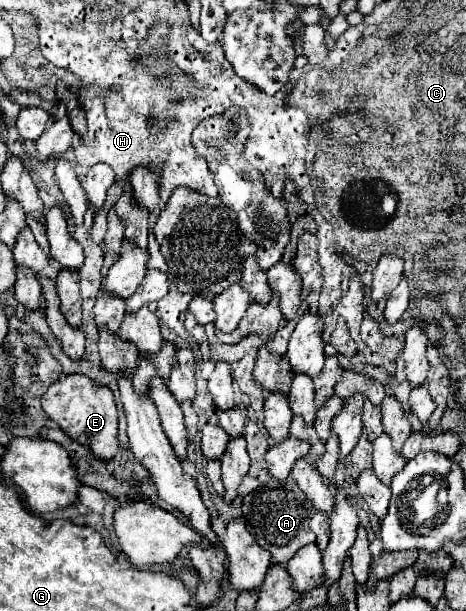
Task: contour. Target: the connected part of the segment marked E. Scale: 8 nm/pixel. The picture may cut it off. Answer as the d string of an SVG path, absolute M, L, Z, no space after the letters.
M65 375L57 379L41 397L41 405L45 413L59 423L59 427L77 443L91 447L93 455L99 459L109 461L117 455L119 443L115 443L117 437L117 407L113 399L113 391L105 385L99 385L87 375Z

